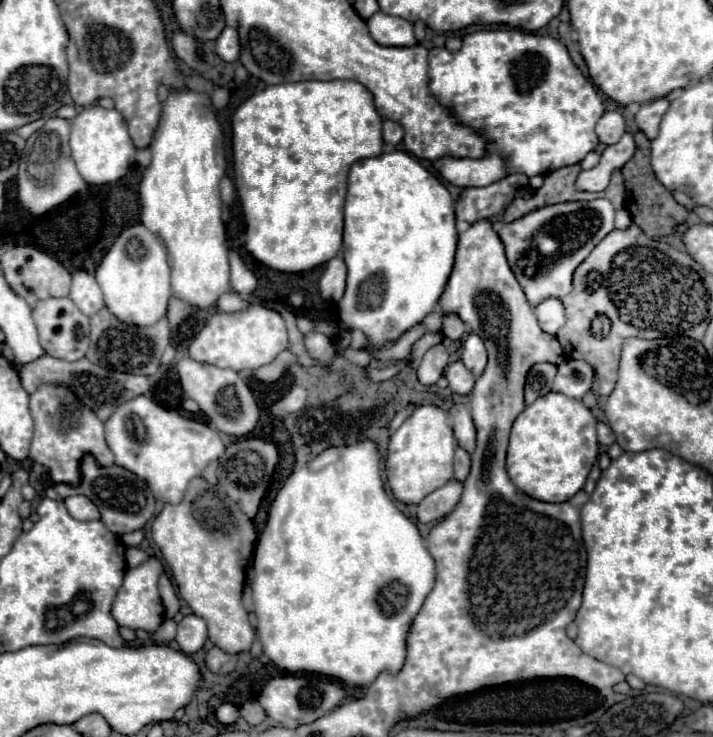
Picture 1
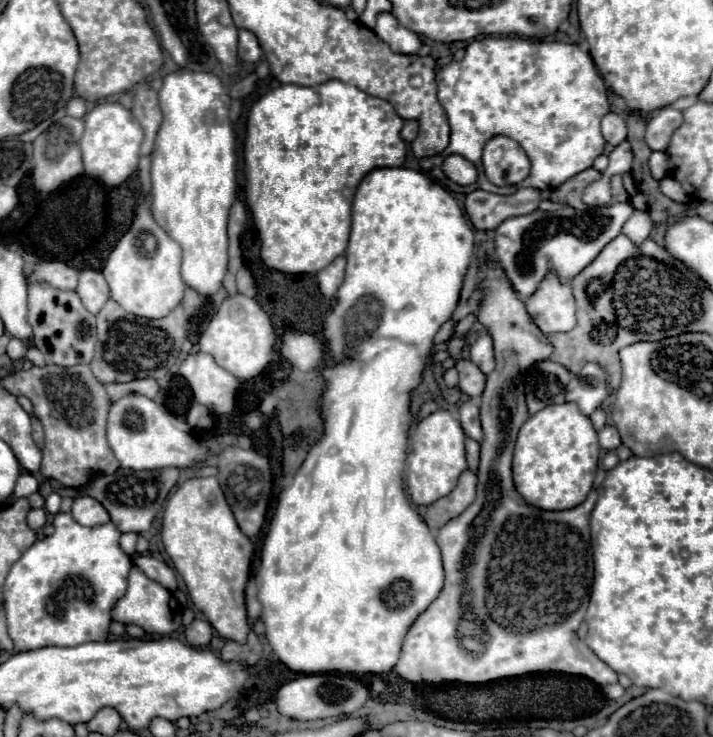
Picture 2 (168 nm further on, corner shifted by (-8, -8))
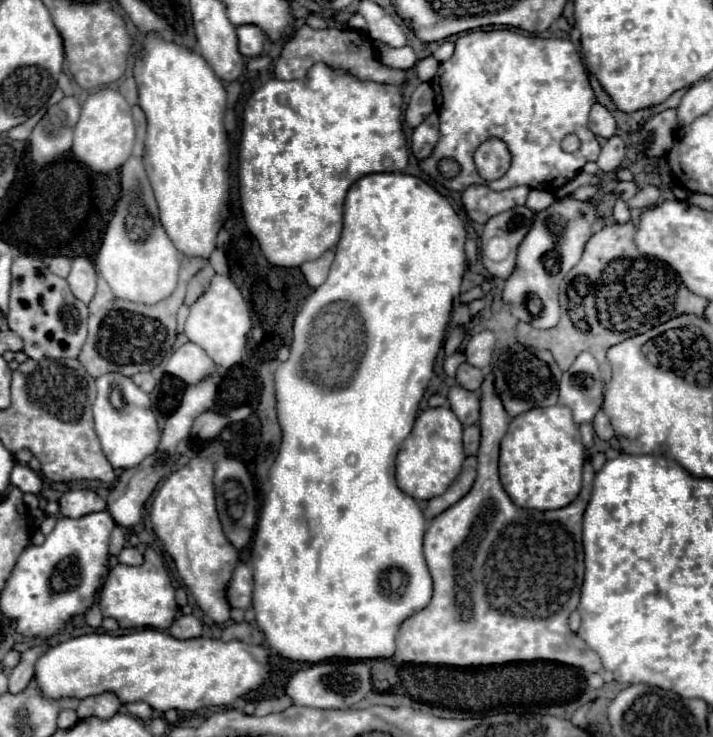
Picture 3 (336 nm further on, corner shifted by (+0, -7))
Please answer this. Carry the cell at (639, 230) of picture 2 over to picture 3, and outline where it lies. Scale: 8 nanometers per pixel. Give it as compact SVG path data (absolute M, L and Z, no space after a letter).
M618 198L614 205L614 223L624 225L624 223L628 223L628 221L630 221L630 211L628 211L626 203L624 203L621 198Z

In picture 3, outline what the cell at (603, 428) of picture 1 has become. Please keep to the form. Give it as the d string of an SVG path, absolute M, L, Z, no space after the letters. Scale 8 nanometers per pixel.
M598 411L598 415L594 417L594 431L596 431L596 435L602 439L602 441L610 441L612 437L614 437L614 431L612 431L612 427L610 427L610 419L602 413L602 411Z

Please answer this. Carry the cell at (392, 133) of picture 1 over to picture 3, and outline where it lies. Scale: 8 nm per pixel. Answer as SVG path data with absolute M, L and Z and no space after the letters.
M420 83L416 87L416 91L412 93L412 99L410 99L410 105L406 109L406 125L410 129L418 127L428 113L432 113L436 107L434 107L434 93L432 93L432 87L428 83Z

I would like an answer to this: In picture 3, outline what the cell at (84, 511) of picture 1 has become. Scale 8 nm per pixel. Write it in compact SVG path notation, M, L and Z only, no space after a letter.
M80 489L80 491L66 491L60 497L60 513L64 517L84 517L90 513L100 511L100 505L106 505L104 499L100 499L94 491L90 489Z

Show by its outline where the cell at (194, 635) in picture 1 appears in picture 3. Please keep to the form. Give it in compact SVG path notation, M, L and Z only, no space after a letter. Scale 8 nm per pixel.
M182 615L178 617L172 627L170 627L170 635L176 639L194 639L202 635L202 623L194 617L194 615Z

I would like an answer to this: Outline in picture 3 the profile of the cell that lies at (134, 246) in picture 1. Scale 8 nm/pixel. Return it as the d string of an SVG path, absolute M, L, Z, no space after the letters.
M130 157L122 165L122 199L116 205L94 265L110 285L112 293L122 301L154 305L164 301L176 289L180 253L158 221L158 207L142 165L142 157Z

